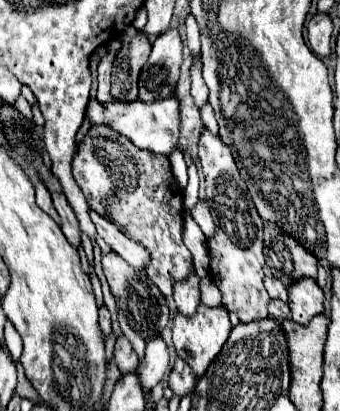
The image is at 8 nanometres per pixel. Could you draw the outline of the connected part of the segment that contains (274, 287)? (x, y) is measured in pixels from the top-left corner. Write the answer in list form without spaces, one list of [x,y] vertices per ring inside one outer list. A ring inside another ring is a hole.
[[[266,278],[266,280],[264,280],[264,286],[266,286],[270,298],[278,298],[278,300],[288,302],[288,288],[286,288],[280,280],[276,280],[276,278]]]

